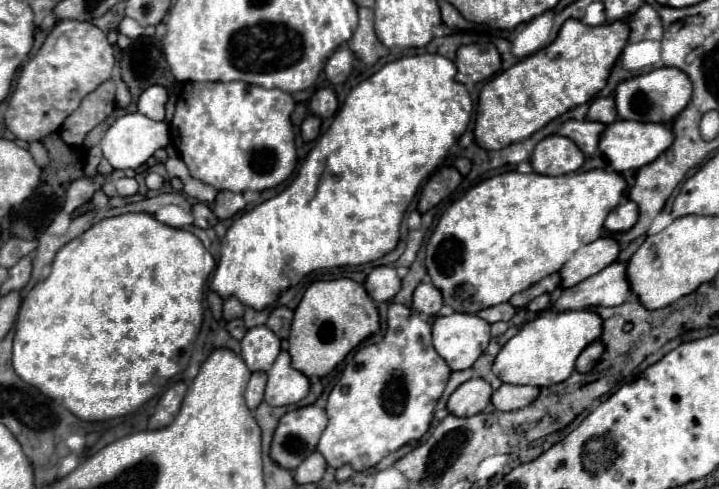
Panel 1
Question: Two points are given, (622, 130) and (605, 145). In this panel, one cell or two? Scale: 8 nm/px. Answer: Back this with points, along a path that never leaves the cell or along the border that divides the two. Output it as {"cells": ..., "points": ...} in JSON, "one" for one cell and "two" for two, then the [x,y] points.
{"cells":"one","points":[[610,131]]}

